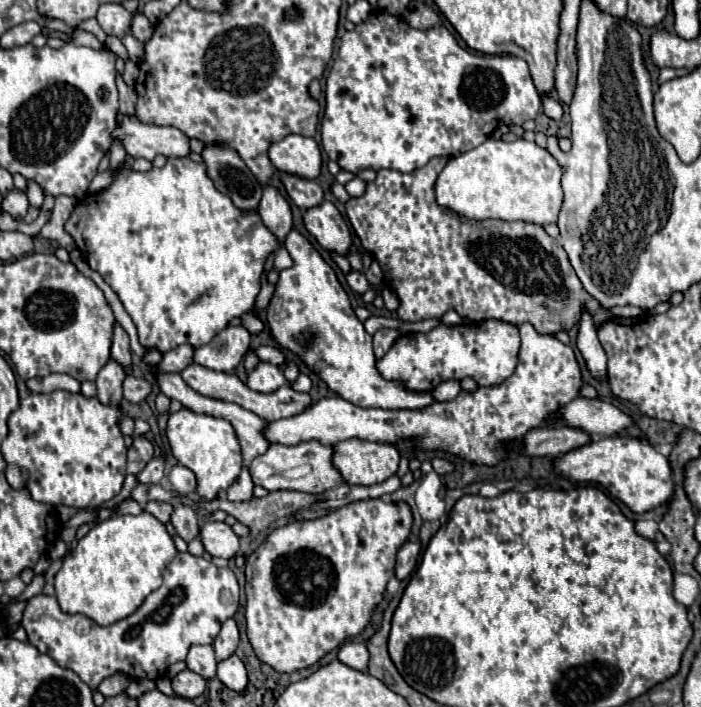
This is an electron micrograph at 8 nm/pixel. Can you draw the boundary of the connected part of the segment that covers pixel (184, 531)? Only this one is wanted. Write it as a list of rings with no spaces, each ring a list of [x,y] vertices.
[[[178,505],[172,513],[172,525],[174,525],[174,531],[186,541],[190,543],[192,539],[198,537],[198,521],[194,517],[194,511],[192,507],[186,507],[186,505]]]

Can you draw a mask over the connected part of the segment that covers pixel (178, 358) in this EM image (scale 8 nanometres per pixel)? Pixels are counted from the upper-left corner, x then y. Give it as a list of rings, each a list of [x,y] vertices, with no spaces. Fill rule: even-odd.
[[[178,347],[174,351],[168,351],[164,353],[162,357],[162,363],[160,363],[160,369],[162,371],[168,371],[168,373],[180,373],[184,367],[188,367],[192,363],[192,357],[194,357],[194,347]]]

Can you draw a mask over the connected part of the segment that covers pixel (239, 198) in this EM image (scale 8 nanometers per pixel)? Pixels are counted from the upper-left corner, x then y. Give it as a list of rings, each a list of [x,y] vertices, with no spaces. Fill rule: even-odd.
[[[206,147],[202,151],[208,175],[216,189],[228,195],[238,209],[252,211],[258,209],[262,197],[262,185],[256,181],[252,171],[240,155],[230,147]]]

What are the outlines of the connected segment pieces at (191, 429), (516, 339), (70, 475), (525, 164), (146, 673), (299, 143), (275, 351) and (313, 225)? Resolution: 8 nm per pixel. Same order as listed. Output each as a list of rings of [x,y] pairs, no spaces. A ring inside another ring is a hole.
[[[182,407],[180,411],[168,415],[166,437],[170,441],[172,455],[178,459],[178,463],[196,473],[196,477],[198,477],[196,495],[202,499],[208,499],[208,501],[216,499],[218,491],[228,489],[242,469],[238,439],[234,435],[232,425],[224,419],[204,415],[204,413],[194,413],[194,411]]]
[[[504,321],[462,323],[456,327],[438,325],[428,333],[406,333],[396,339],[390,351],[378,361],[378,373],[388,381],[402,383],[408,391],[432,393],[448,379],[472,377],[478,385],[488,387],[508,379],[518,363],[520,335],[518,327]]]
[[[54,391],[48,395],[28,395],[8,417],[10,433],[2,443],[6,481],[12,489],[26,487],[34,501],[48,505],[70,505],[76,509],[86,509],[110,501],[120,493],[126,477],[126,445],[118,425],[122,417],[124,413],[120,407],[106,407],[98,399],[86,399],[80,393],[72,395],[68,391]],[[22,471],[28,471],[28,479],[22,477]]]
[[[486,139],[480,147],[448,161],[436,181],[436,201],[468,219],[528,221],[544,227],[556,223],[562,207],[562,171],[550,151],[536,143],[526,139],[512,143]]]
[[[178,553],[174,561],[166,567],[162,585],[156,591],[152,591],[132,615],[114,625],[100,627],[86,615],[68,615],[60,609],[56,597],[40,593],[28,601],[24,609],[22,627],[28,633],[28,641],[40,653],[50,655],[52,659],[56,659],[56,663],[60,663],[60,667],[74,671],[90,689],[96,689],[102,679],[114,673],[124,673],[130,679],[148,677],[152,681],[164,677],[166,669],[172,663],[186,659],[186,653],[192,645],[212,645],[222,623],[234,617],[236,609],[238,609],[238,581],[230,567],[220,569],[214,563],[206,561],[204,557],[194,557],[192,553]]]
[[[288,135],[270,147],[270,161],[280,173],[290,173],[304,179],[318,179],[322,169],[320,147],[314,139]]]
[[[260,345],[256,349],[252,349],[260,361],[266,361],[266,363],[272,363],[272,365],[280,365],[284,363],[284,353],[278,349],[278,347],[272,347],[272,345]]]
[[[324,201],[322,205],[308,209],[304,213],[304,223],[322,249],[344,257],[348,255],[352,247],[352,235],[346,225],[346,219],[340,215],[334,203]]]

